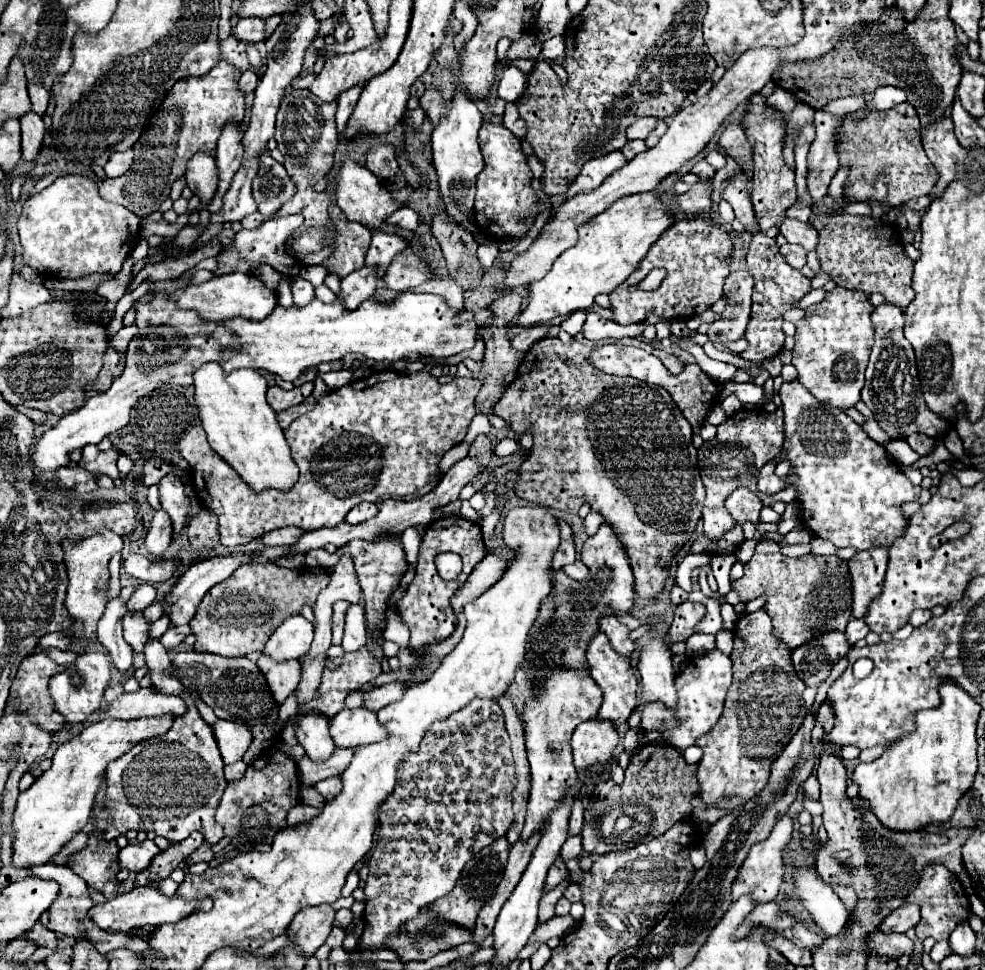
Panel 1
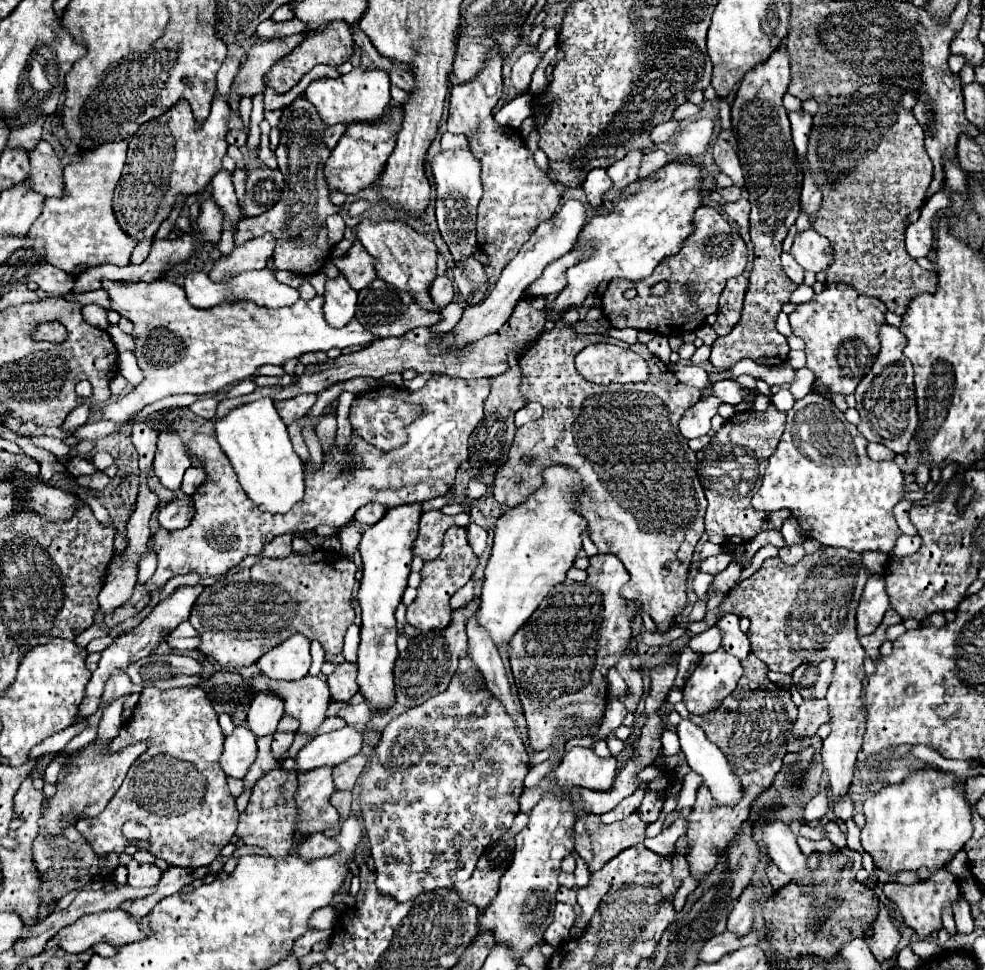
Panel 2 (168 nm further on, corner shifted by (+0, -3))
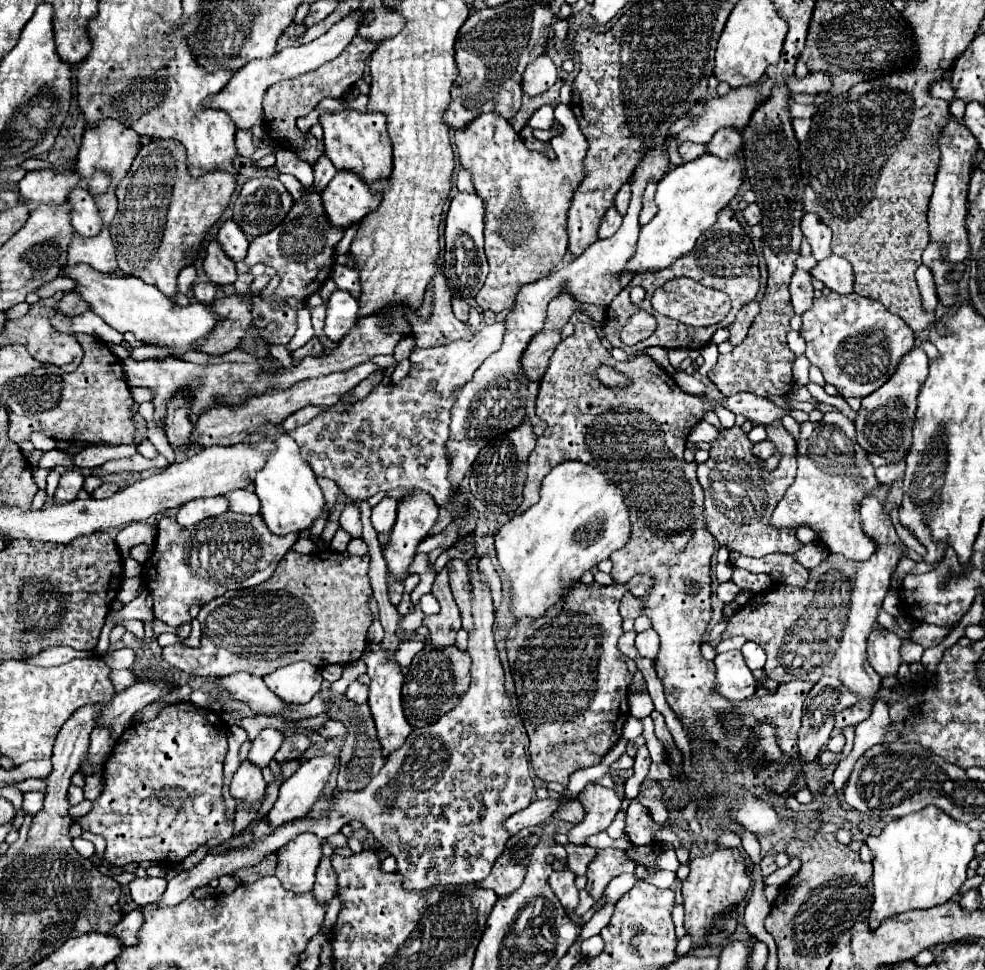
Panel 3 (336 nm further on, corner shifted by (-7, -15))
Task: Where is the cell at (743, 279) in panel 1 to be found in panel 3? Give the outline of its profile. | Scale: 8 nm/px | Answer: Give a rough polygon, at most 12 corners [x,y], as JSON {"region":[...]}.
{"region":[[751,300],[739,310],[735,322],[727,326],[733,346],[743,342],[759,302]]}

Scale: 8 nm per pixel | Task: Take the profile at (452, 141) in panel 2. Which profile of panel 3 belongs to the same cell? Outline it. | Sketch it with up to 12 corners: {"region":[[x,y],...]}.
{"region":[[463,166],[457,172],[457,188],[475,192],[471,172]]}

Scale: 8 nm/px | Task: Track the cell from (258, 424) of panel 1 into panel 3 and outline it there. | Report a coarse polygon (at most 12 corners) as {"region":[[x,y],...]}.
{"region":[[265,422],[271,440],[255,474],[261,518],[273,534],[309,530],[323,492],[297,442]]}

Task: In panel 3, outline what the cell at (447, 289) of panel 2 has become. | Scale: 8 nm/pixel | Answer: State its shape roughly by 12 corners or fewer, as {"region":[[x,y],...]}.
{"region":[[453,298],[453,314],[467,322],[469,304],[463,298]]}

